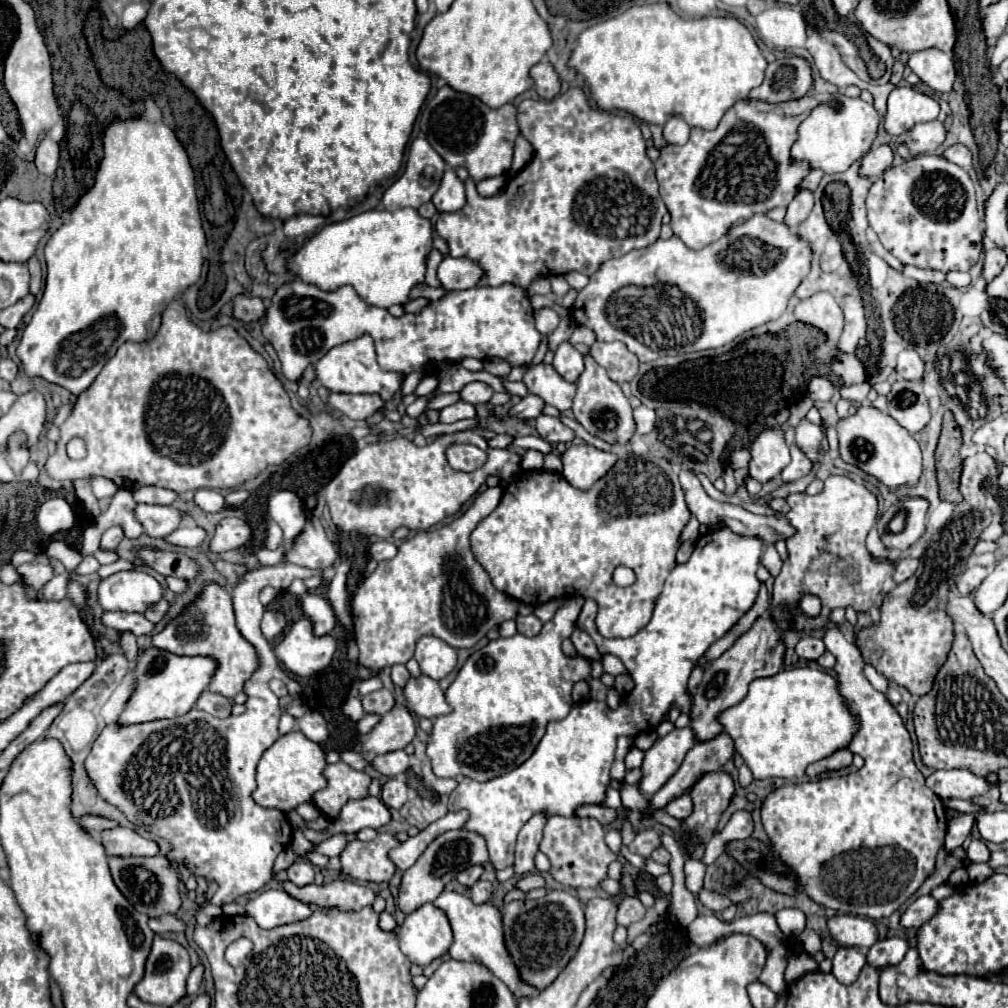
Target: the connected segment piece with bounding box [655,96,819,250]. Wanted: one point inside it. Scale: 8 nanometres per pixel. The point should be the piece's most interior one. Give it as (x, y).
(719, 179)

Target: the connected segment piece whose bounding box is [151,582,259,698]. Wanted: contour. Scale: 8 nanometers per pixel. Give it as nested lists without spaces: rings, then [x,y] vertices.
[[[217,582],[205,584],[201,594],[193,602],[189,602],[179,616],[169,620],[161,632],[153,634],[151,644],[177,656],[213,656],[213,660],[217,660],[217,672],[213,674],[207,690],[225,698],[233,698],[235,694],[239,694],[243,690],[243,682],[259,666],[255,648],[241,636],[235,626],[231,592]]]

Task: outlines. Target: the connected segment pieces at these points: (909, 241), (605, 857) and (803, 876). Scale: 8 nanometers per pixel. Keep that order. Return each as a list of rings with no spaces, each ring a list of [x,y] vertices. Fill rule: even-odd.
[[[923,154],[889,168],[869,188],[867,212],[869,226],[877,232],[881,244],[903,264],[913,264],[917,268],[931,268],[941,272],[967,272],[979,260],[983,246],[983,224],[977,212],[973,180],[963,168],[941,156]]]
[[[551,816],[545,824],[545,834],[539,850],[549,858],[549,874],[571,888],[597,888],[607,878],[607,868],[617,854],[605,844],[605,830],[595,818],[567,818]]]
[[[829,624],[825,628],[825,636],[823,636],[823,642],[827,646],[827,652],[831,652],[837,660],[835,664],[835,680],[837,680],[837,686],[839,686],[839,692],[841,696],[845,698],[845,704],[849,706],[849,710],[859,718],[859,728],[857,732],[853,734],[851,742],[847,748],[851,748],[853,754],[859,754],[863,760],[865,760],[865,766],[853,774],[847,774],[847,776],[835,776],[835,778],[823,778],[823,780],[815,780],[815,782],[803,782],[803,784],[785,784],[781,788],[775,788],[773,792],[767,794],[763,806],[761,806],[761,820],[763,820],[763,828],[773,844],[773,850],[781,856],[781,860],[785,860],[785,864],[789,864],[789,868],[793,868],[793,874],[797,876],[797,880],[801,880],[801,884],[805,884],[805,894],[815,900],[817,904],[825,906],[825,908],[833,908],[837,910],[839,914],[857,914],[857,916],[865,916],[865,918],[871,918],[871,920],[879,920],[879,918],[885,918],[885,916],[891,916],[933,872],[935,872],[935,856],[937,852],[943,848],[943,838],[945,838],[945,832],[947,832],[947,812],[945,812],[945,806],[943,806],[943,800],[925,786],[925,776],[919,772],[919,768],[915,766],[913,762],[913,744],[911,744],[911,738],[909,738],[909,732],[901,720],[901,716],[897,714],[897,710],[885,700],[885,696],[881,692],[877,692],[869,680],[863,676],[863,658],[861,658],[861,652],[859,648],[845,640],[843,632],[839,626],[833,626]]]

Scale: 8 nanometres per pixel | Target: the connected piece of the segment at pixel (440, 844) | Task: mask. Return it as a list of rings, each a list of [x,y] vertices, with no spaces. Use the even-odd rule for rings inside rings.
[[[451,830],[441,834],[439,838],[435,838],[429,848],[419,856],[419,860],[405,870],[401,884],[399,884],[399,910],[403,914],[409,914],[417,908],[421,908],[421,904],[433,902],[445,888],[447,882],[451,882],[461,870],[473,866],[473,864],[483,864],[483,866],[491,866],[489,862],[489,854],[487,854],[487,846],[485,840],[475,834],[475,832],[467,832],[467,830]]]

